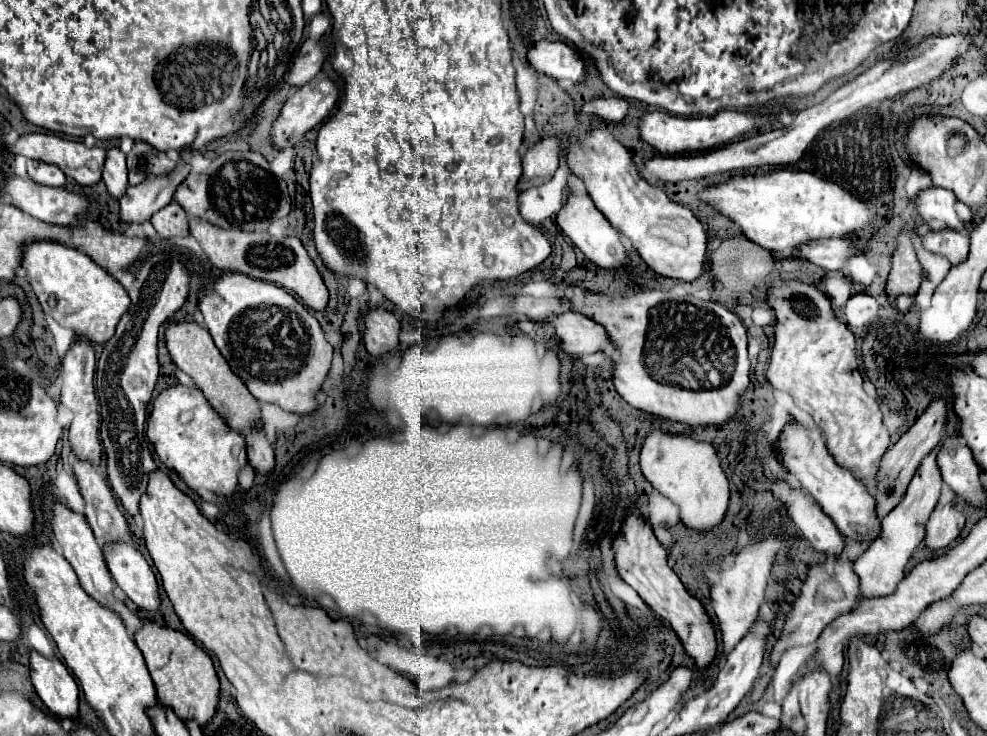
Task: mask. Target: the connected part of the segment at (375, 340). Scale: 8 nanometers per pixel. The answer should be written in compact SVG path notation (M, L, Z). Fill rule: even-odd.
M374 308L362 316L362 322L364 322L362 340L366 342L364 346L372 356L378 358L398 346L400 322L392 312L384 308Z

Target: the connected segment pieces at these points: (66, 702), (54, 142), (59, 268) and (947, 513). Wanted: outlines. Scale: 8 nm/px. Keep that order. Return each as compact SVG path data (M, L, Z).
M30 652L30 678L42 702L60 718L78 716L78 686L58 658Z
M26 134L20 136L14 144L4 144L4 150L14 156L26 156L32 160L42 160L46 164L58 166L66 176L74 178L82 186L92 186L100 180L100 168L104 166L104 150L102 148L88 148L82 142L70 142L52 134Z
M32 240L22 246L22 268L28 274L28 282L44 310L58 324L68 326L94 344L106 344L112 338L116 324L124 310L128 310L126 290L88 254L64 246L56 240Z
M952 502L946 504L942 510L934 510L926 524L924 544L930 550L946 548L950 542L954 542L960 536L964 522L966 522L966 514L954 508Z

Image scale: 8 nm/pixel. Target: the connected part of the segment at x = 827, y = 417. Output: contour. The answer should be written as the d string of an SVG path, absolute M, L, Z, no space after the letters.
M784 280L778 288L768 290L768 306L776 314L774 322L774 346L770 354L770 366L766 372L768 382L784 390L792 396L794 404L808 412L814 422L826 434L826 446L834 454L836 462L848 470L856 470L858 478L866 484L876 484L878 462L890 446L890 434L882 422L882 410L876 398L866 394L862 374L858 372L856 362L856 342L854 334L846 324L842 324L832 310L830 298L812 284L798 282L798 280Z

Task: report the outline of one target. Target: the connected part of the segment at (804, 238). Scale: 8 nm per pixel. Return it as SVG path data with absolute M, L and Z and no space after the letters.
M776 170L764 176L734 176L724 184L710 184L698 190L698 200L738 224L750 242L782 256L792 256L796 246L794 254L798 258L824 270L842 270L854 252L852 242L836 238L874 222L870 206L848 194L842 186L796 170Z

